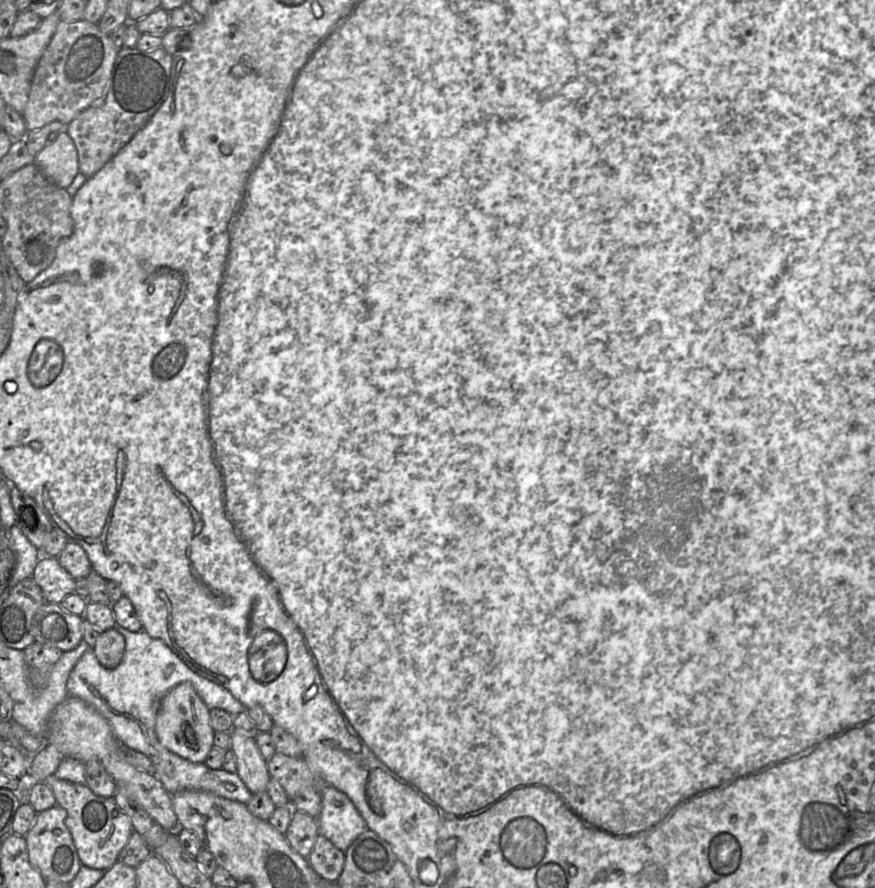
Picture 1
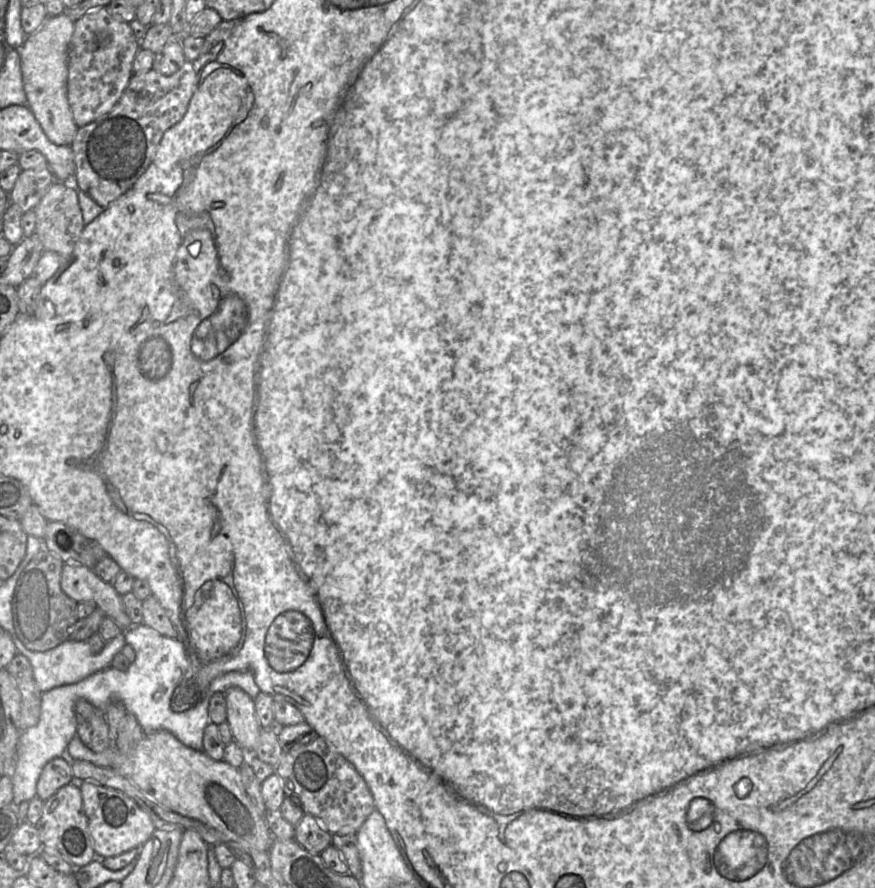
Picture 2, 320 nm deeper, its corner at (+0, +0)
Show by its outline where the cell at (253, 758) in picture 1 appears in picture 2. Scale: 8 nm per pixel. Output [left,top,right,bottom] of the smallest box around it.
[225,687,262,754]

